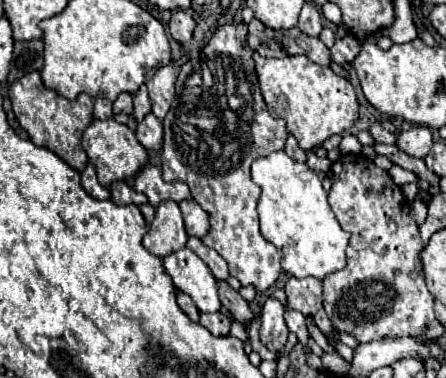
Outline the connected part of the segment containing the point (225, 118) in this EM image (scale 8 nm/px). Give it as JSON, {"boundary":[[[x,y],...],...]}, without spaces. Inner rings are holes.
{"boundary":[[[227,22],[211,36],[207,46],[201,50],[197,58],[191,58],[185,62],[179,70],[179,78],[175,84],[175,100],[171,104],[169,114],[163,120],[165,126],[165,140],[161,150],[161,168],[163,178],[181,178],[189,190],[191,196],[199,202],[199,206],[209,214],[209,232],[203,240],[205,246],[213,248],[223,256],[229,264],[229,274],[235,276],[241,286],[253,286],[257,292],[265,292],[269,286],[273,286],[281,274],[281,256],[277,254],[277,248],[269,244],[261,232],[259,232],[259,218],[257,218],[257,198],[261,194],[261,188],[251,180],[251,164],[255,158],[261,158],[265,154],[271,154],[275,150],[283,150],[287,128],[285,120],[273,118],[267,108],[265,100],[259,90],[257,74],[255,74],[255,62],[253,62],[253,50],[247,44],[247,24],[243,22]],[[201,100],[229,100],[229,108],[203,108],[199,106]]]}

